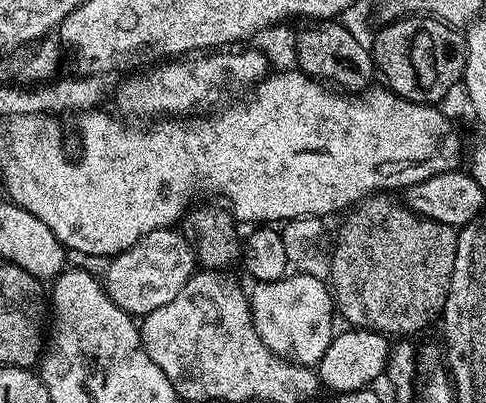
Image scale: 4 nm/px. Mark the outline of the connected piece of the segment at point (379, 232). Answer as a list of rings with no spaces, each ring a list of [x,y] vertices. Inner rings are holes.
[[[374,194],[360,201],[360,203],[344,217],[344,219],[346,218],[345,225],[342,226],[341,233],[338,234],[337,241],[333,244],[333,257],[329,260],[327,287],[332,295],[333,303],[336,311],[339,313],[340,319],[342,316],[342,318],[349,323],[346,325],[366,332],[383,332],[393,338],[413,338],[409,336],[415,335],[416,332],[423,331],[432,320],[434,323],[444,309],[445,299],[451,286],[451,274],[455,270],[455,250],[457,249],[458,229],[447,226],[446,224],[440,224],[434,220],[427,220],[422,216],[417,216],[414,212],[409,211],[408,208],[398,203],[398,201],[397,205],[395,201],[388,200],[389,198],[390,197],[385,194]]]

